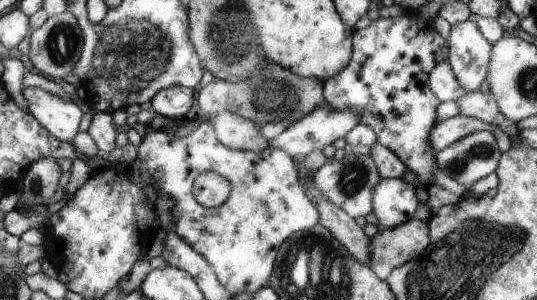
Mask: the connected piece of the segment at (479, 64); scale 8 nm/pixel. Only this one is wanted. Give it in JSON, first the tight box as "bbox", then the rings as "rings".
{"bbox":[447,21,494,92],"rings":[[[475,21],[453,24],[447,36],[450,63],[461,87],[467,92],[478,91],[487,78],[494,46],[482,35]]]}

